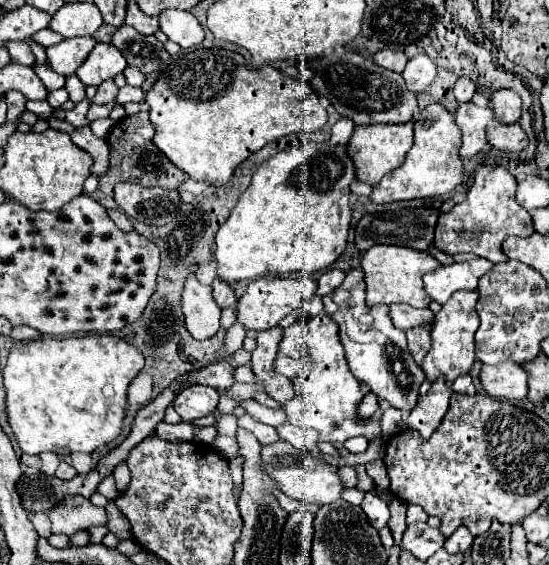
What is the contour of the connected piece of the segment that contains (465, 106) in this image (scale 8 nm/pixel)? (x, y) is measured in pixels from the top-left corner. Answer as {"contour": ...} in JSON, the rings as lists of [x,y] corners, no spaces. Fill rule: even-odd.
{"contour":[[[467,101],[467,103],[459,103],[457,111],[453,113],[453,119],[461,129],[461,141],[463,141],[459,147],[459,155],[463,159],[477,155],[487,145],[485,129],[495,123],[493,111],[489,107],[481,109],[471,101]]]}

